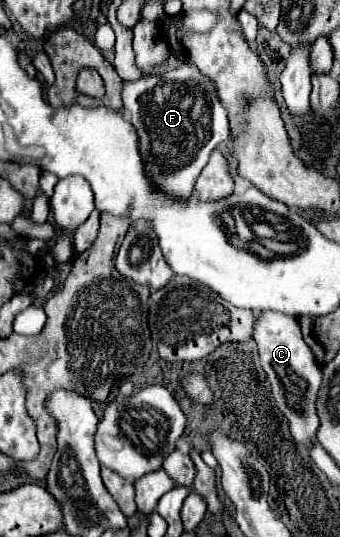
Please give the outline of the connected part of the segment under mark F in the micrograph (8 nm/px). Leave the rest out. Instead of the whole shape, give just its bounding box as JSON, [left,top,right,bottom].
[122,63,230,197]

